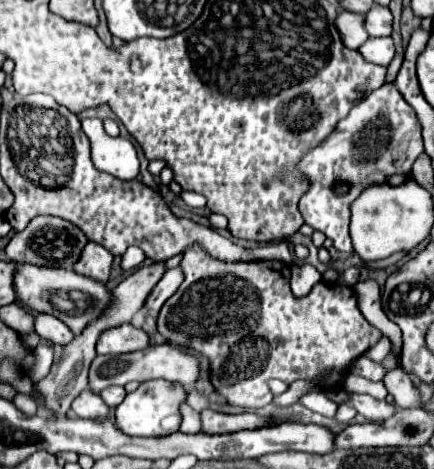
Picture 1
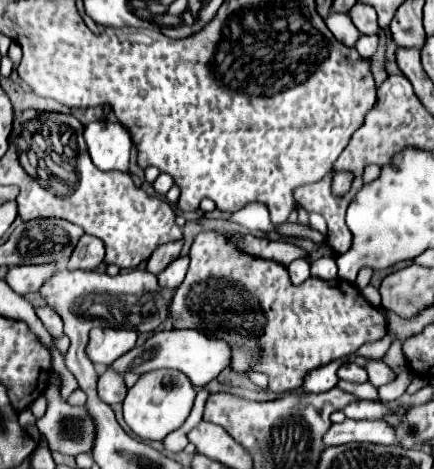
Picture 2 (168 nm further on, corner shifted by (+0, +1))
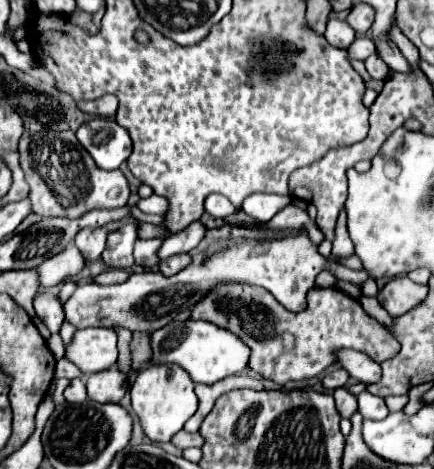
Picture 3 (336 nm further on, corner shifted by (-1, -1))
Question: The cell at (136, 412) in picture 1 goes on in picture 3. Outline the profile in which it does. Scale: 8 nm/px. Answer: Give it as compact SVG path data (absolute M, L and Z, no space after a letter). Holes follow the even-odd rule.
M148 365L132 381L130 393L132 393L134 415L138 417L146 437L156 443L170 441L198 409L194 383L190 375L182 371L182 367L176 367L176 365Z

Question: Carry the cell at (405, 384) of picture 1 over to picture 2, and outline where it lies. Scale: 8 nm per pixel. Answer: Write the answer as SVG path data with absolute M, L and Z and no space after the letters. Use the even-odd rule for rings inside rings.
M367 361L365 363L365 369L369 373L369 383L375 385L375 387L381 387L381 385L387 385L391 383L397 375L393 373L391 367L387 367L383 361Z

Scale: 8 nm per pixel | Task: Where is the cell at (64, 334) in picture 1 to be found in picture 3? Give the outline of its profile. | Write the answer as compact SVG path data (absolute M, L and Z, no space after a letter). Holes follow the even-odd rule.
M38 293L34 299L34 309L42 323L50 329L50 333L60 331L60 325L64 323L64 311L58 297L54 297L52 293Z

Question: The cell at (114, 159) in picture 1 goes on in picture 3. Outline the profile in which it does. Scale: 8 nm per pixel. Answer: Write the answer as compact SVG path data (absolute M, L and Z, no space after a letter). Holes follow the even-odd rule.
M96 117L76 131L82 147L92 155L100 169L118 169L132 153L132 141L124 127L114 119Z

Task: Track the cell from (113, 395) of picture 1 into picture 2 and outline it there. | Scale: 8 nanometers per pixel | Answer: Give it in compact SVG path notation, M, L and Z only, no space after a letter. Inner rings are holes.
M111 367L101 371L97 379L97 393L99 393L99 399L107 405L121 403L127 395L127 385L123 381L123 375L115 373L115 369Z

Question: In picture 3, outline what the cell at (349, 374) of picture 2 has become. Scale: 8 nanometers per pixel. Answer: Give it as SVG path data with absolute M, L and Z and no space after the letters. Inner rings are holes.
M336 369L336 371L332 371L324 377L322 385L332 391L332 389L338 389L338 387L344 387L348 383L348 379L350 379L350 373L346 369Z

